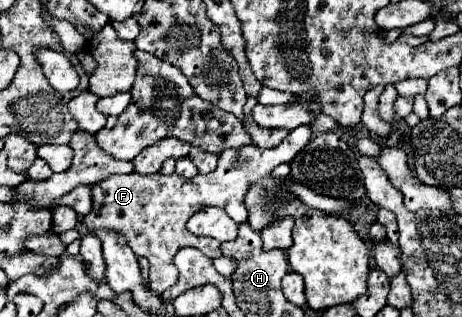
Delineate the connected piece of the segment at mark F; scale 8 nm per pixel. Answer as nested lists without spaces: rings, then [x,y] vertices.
[[[298,126],[290,132],[280,146],[276,148],[258,148],[244,146],[240,150],[226,150],[218,158],[218,168],[210,174],[198,174],[190,180],[178,174],[150,174],[142,176],[138,172],[132,174],[114,174],[92,186],[92,212],[84,216],[84,224],[90,232],[98,228],[116,230],[126,236],[128,246],[136,256],[144,256],[150,262],[150,288],[152,292],[162,294],[170,286],[178,282],[178,268],[174,266],[174,256],[180,248],[198,248],[208,258],[218,258],[220,242],[204,236],[192,236],[186,228],[186,222],[192,214],[206,206],[224,208],[226,214],[242,224],[248,220],[248,210],[244,206],[246,190],[256,184],[256,180],[264,174],[270,174],[278,164],[292,162],[292,158],[312,140],[310,126]]]

